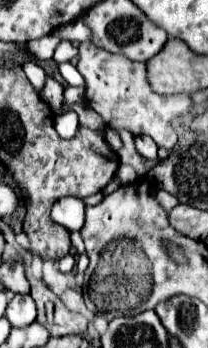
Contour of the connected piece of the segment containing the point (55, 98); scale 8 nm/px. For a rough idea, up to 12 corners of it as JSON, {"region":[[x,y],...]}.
{"region":[[47,77],[43,99],[61,113],[63,87]]}

